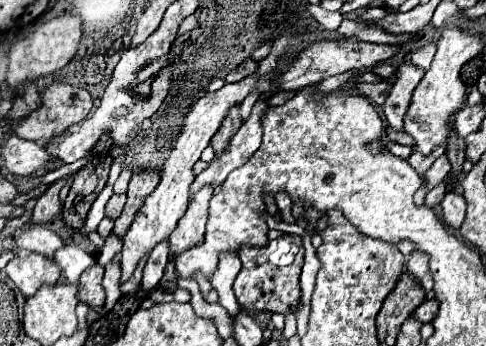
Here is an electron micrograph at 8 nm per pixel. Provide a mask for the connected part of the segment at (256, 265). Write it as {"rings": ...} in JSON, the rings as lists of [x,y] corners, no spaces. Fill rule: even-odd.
{"rings":[[[241,247],[239,259],[243,263],[235,283],[233,291],[237,295],[237,301],[245,309],[263,309],[273,313],[291,313],[301,307],[301,287],[299,287],[299,273],[303,265],[303,255],[297,255],[295,261],[287,267],[277,267],[267,259],[267,249],[259,247]]]}

